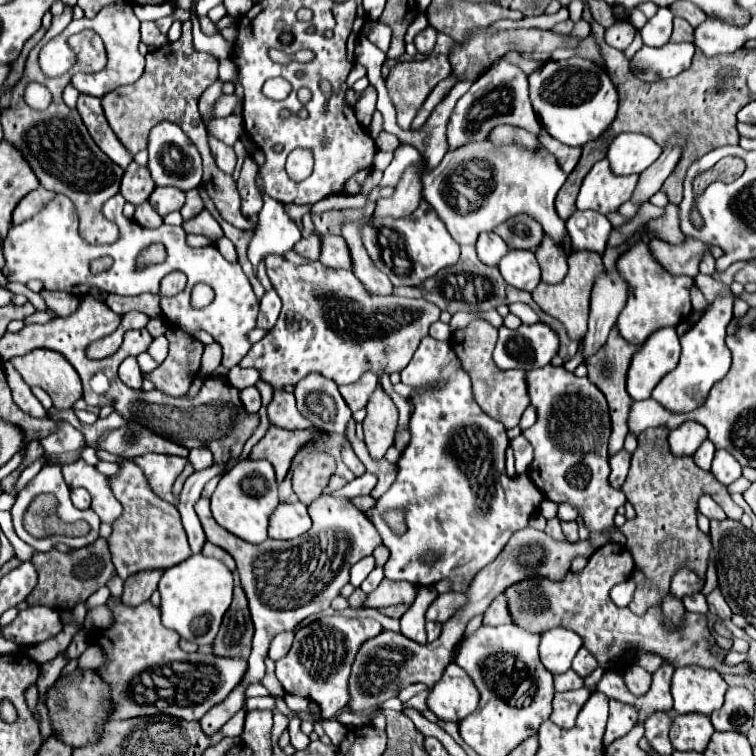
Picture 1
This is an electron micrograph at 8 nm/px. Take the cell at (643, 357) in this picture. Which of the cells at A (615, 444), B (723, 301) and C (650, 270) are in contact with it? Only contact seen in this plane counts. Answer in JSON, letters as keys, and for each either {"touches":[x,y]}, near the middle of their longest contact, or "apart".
{"A":{"touches":[626,375]},"B":{"touches":[671,370]},"C":{"touches":[655,332]}}

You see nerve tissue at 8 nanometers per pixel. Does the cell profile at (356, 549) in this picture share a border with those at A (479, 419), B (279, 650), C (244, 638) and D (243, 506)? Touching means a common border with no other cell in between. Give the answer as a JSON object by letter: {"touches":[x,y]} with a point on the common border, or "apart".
{"A":{"touches":[374,526]},"B":{"touches":[274,637]},"C":{"touches":[247,600]},"D":{"touches":[228,530]}}

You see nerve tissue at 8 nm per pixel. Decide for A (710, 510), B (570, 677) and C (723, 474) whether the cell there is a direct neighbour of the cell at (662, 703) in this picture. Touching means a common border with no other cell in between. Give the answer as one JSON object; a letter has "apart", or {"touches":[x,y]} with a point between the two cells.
{"A":"apart","B":"apart","C":"apart"}

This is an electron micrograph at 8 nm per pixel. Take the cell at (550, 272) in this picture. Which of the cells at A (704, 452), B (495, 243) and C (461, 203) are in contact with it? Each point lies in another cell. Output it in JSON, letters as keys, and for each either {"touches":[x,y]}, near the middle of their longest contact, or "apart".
{"A":"apart","B":"apart","C":{"touches":[553,242]}}

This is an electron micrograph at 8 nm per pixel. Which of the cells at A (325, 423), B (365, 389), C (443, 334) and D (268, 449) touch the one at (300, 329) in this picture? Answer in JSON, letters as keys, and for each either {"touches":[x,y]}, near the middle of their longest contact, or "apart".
{"A":{"touches":[302,414]},"B":{"touches":[360,377]},"C":{"touches":[430,326]},"D":{"touches":[294,429]}}

